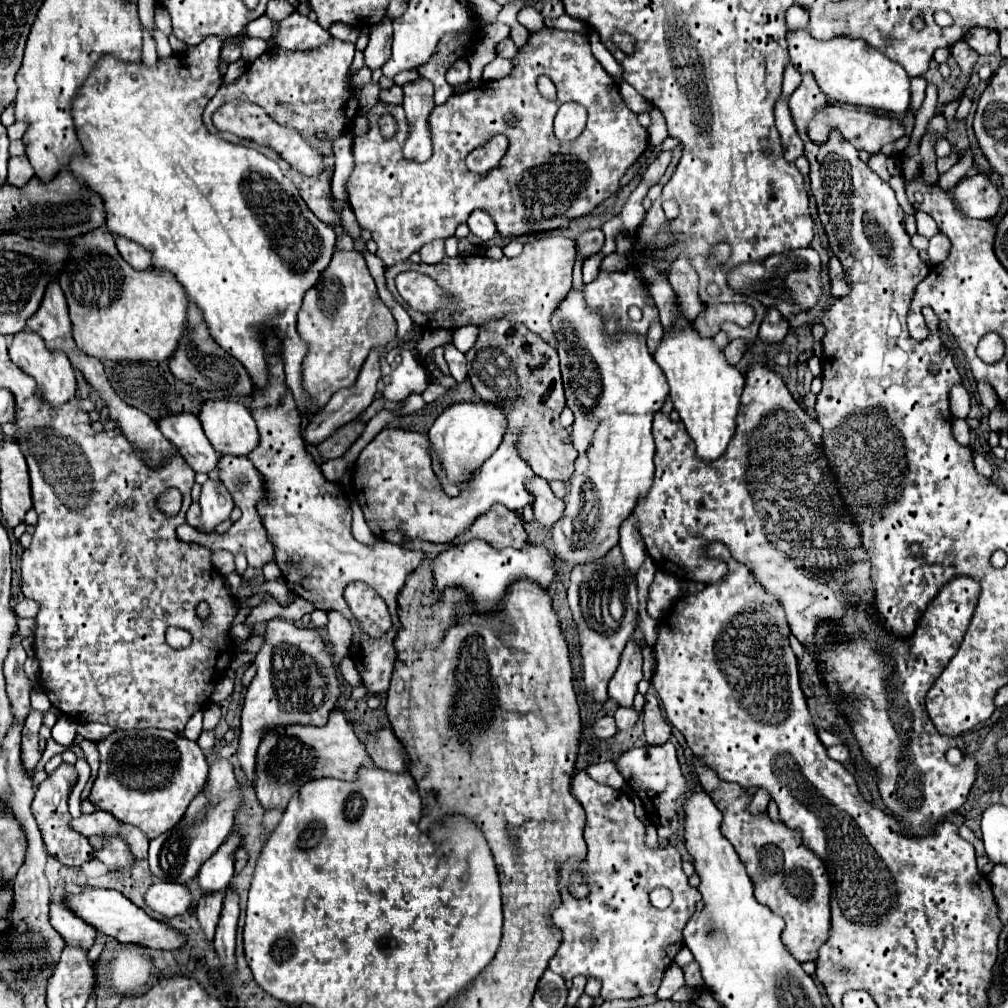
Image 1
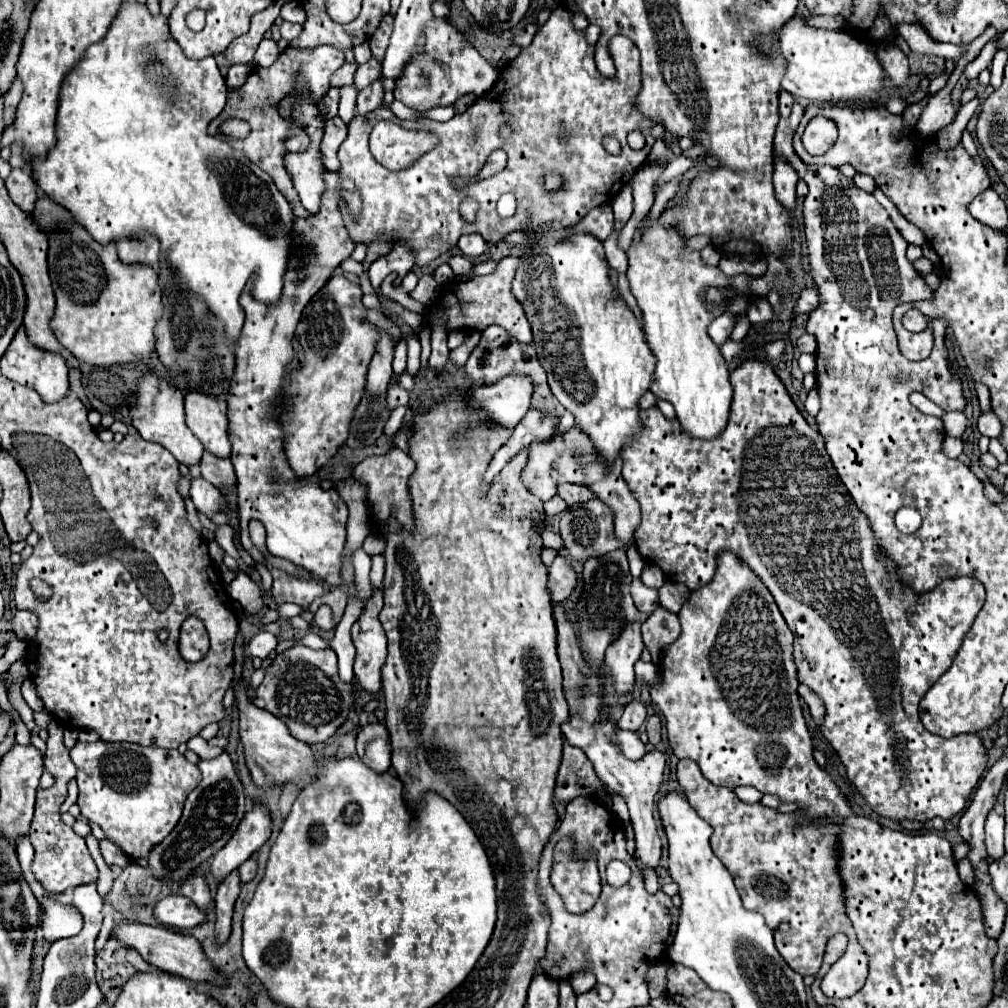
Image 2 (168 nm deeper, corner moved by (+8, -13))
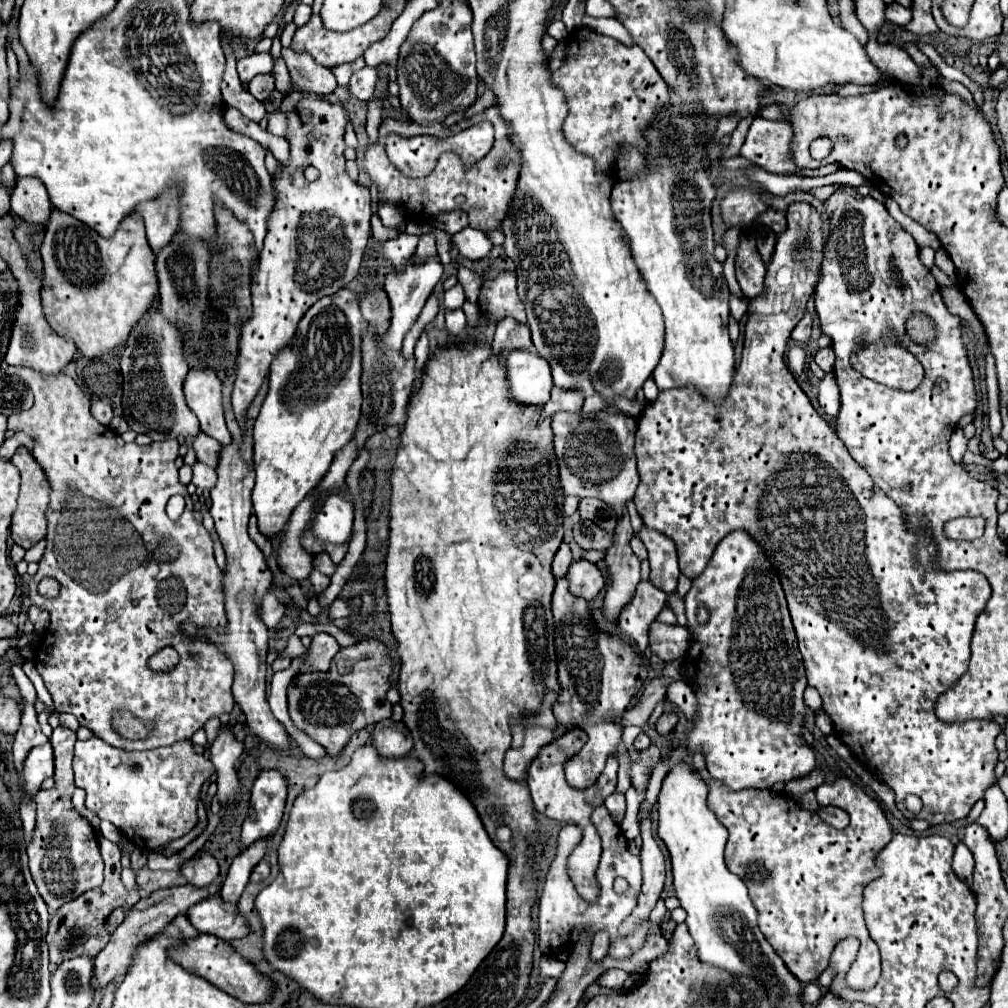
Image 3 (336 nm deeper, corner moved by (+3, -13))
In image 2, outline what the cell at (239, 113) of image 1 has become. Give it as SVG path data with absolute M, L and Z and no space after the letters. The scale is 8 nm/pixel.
M230 117L220 125L220 131L224 137L228 139L246 139L250 133L250 125L244 119L238 117Z

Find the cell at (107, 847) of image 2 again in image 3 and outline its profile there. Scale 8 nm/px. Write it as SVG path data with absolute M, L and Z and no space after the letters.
M99 839L99 847L101 847L101 857L105 861L103 885L99 885L97 889L91 889L89 893L83 893L77 899L59 907L57 913L49 921L49 931L47 931L45 941L49 945L49 957L51 957L53 969L57 969L63 961L67 961L71 957L81 957L81 955L97 957L97 953L103 951L103 947L109 943L109 937L115 931L115 927L121 925L121 921L125 919L125 913L141 899L137 895L137 889L129 891L121 883L121 863L119 863L121 849L119 849L119 845L115 845L107 839Z

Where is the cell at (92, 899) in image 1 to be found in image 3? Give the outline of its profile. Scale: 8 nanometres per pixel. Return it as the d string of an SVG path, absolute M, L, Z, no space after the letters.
M199 935L197 939L189 939L181 947L171 949L169 955L179 965L183 965L187 971L205 977L215 987L223 989L225 993L229 993L249 1005L259 1005L259 1001L267 1001L267 997L271 997L271 989L275 989L271 985L271 981L267 981L267 977L263 977L259 973L259 969L255 969L255 965L251 965L251 961L247 961L245 957L239 957L239 953L235 953L235 949L231 949L231 943L217 939L215 935Z

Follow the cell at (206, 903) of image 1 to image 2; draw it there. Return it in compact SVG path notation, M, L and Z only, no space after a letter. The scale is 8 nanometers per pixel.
M190 877L188 881L184 881L180 885L180 895L188 897L198 909L208 913L212 897L210 897L210 889L208 889L208 883L204 881L204 877Z

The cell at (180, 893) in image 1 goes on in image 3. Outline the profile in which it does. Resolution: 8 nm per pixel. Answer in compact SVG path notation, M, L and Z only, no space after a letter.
M215 895L193 905L187 917L195 929L201 933L211 933L223 941L233 941L245 937L247 933L247 921L239 913L237 905L227 903Z

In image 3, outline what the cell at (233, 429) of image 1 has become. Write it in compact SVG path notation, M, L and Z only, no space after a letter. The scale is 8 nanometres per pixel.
M191 369L185 377L185 397L189 409L197 415L201 431L221 445L231 441L221 403L221 381L213 369Z

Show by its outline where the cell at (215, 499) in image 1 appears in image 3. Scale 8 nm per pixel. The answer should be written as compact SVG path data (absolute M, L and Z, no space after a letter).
M195 463L193 465L193 485L201 491L209 491L217 481L217 473L215 469L211 469L209 465L203 465L203 463Z

